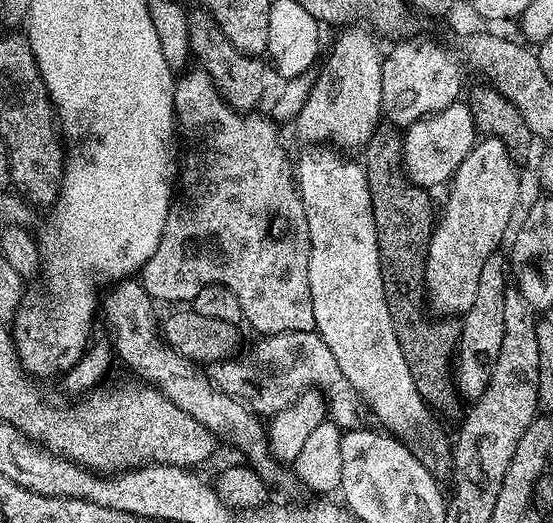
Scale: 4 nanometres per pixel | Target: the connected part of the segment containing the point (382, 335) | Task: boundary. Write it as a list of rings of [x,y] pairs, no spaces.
[[[309,145],[304,148],[305,152],[301,155],[301,160],[295,163],[295,182],[298,191],[301,192],[301,204],[307,217],[307,233],[309,234],[309,264],[307,265],[307,281],[311,281],[311,305],[315,309],[315,330],[320,335],[321,340],[335,353],[335,361],[347,377],[347,381],[357,391],[357,394],[364,406],[373,410],[374,415],[381,419],[381,424],[388,432],[413,439],[416,435],[429,435],[433,431],[433,415],[425,398],[415,389],[415,377],[411,377],[411,369],[407,365],[407,359],[403,357],[403,349],[399,345],[397,330],[391,317],[391,309],[387,305],[387,297],[383,289],[383,273],[381,272],[381,262],[379,261],[379,241],[375,233],[375,217],[371,209],[371,193],[367,185],[364,166],[353,159],[344,159],[340,150],[334,149],[329,145]]]

